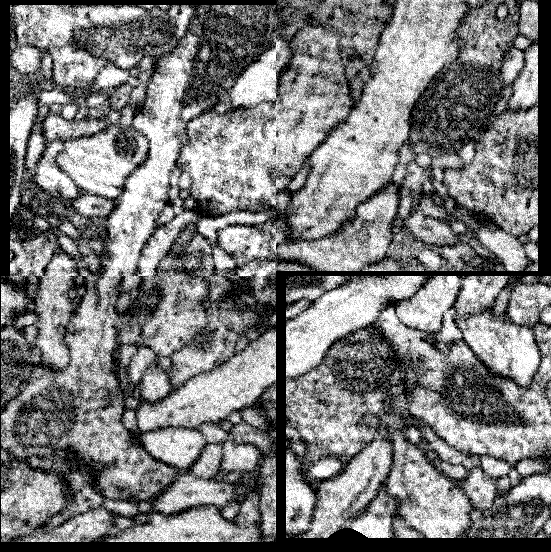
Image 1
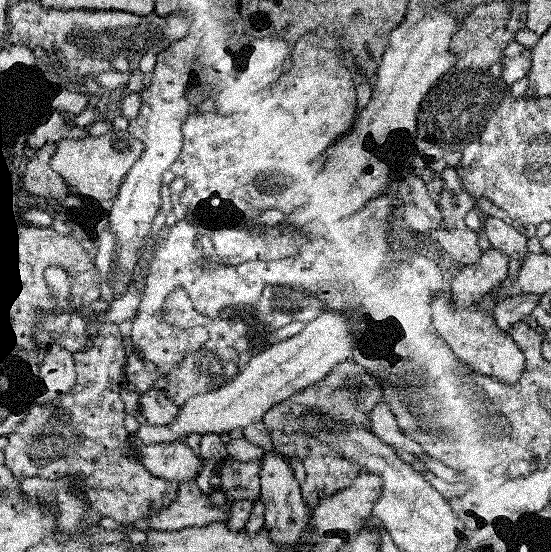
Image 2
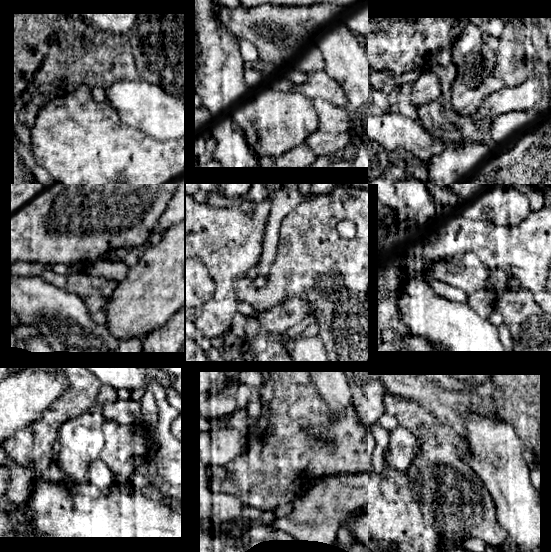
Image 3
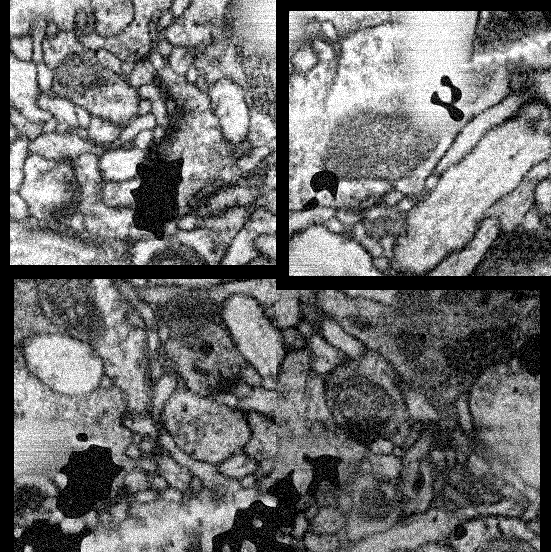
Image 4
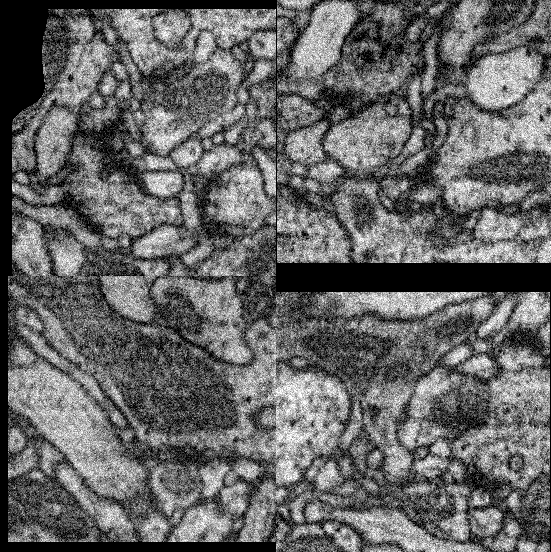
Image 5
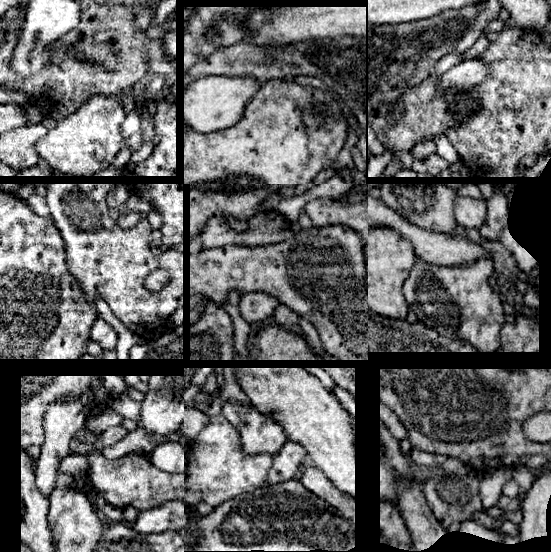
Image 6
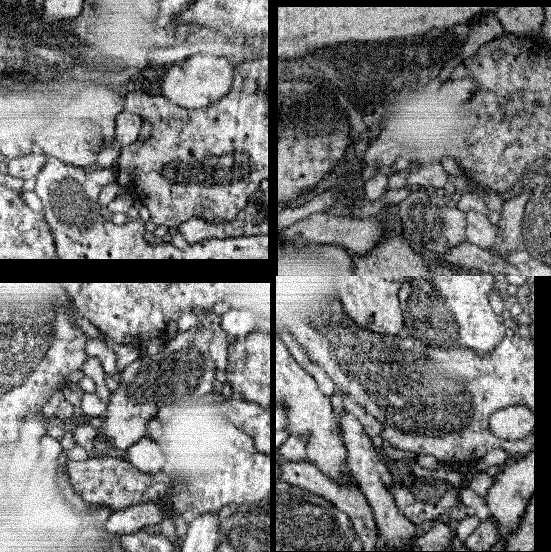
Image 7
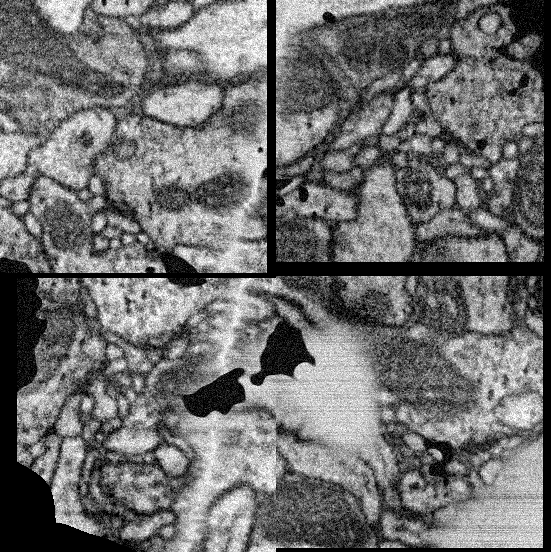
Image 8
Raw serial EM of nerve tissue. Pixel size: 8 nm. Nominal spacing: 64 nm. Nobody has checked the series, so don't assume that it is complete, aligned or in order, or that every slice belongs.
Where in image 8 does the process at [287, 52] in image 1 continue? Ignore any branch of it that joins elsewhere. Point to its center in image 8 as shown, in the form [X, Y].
[190, 104]

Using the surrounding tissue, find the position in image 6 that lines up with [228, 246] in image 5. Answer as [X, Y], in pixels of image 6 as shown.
[204, 512]

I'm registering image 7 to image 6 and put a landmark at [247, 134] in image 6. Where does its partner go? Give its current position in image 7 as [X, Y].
[241, 111]

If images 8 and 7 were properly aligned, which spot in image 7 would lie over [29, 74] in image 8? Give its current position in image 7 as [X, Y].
[32, 52]

